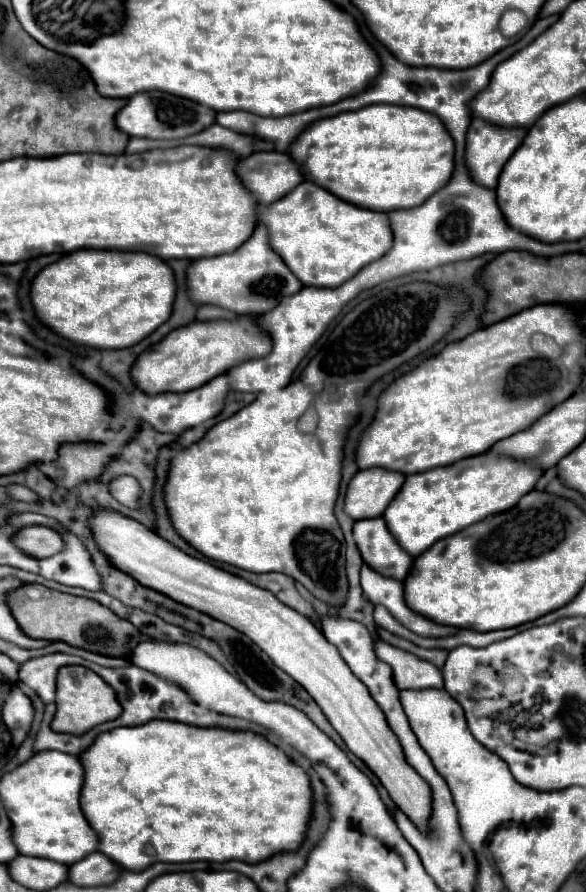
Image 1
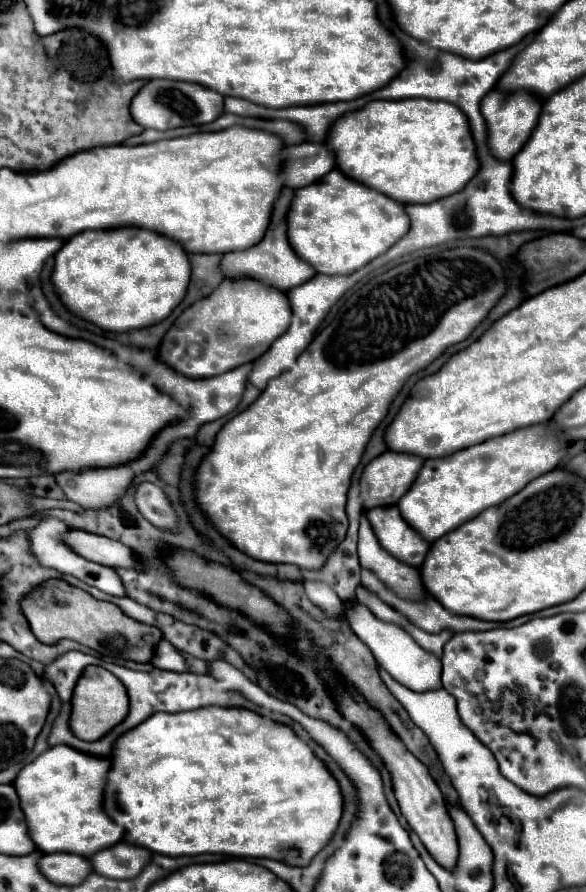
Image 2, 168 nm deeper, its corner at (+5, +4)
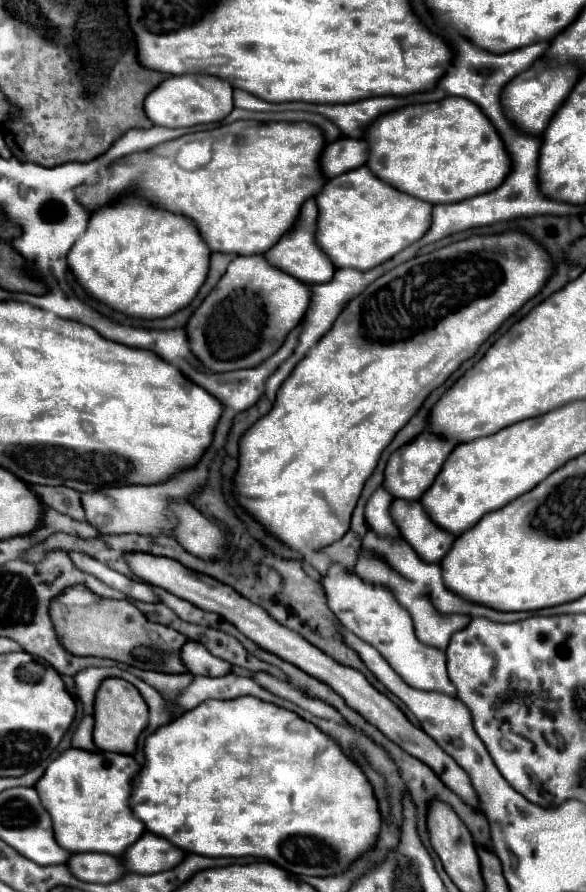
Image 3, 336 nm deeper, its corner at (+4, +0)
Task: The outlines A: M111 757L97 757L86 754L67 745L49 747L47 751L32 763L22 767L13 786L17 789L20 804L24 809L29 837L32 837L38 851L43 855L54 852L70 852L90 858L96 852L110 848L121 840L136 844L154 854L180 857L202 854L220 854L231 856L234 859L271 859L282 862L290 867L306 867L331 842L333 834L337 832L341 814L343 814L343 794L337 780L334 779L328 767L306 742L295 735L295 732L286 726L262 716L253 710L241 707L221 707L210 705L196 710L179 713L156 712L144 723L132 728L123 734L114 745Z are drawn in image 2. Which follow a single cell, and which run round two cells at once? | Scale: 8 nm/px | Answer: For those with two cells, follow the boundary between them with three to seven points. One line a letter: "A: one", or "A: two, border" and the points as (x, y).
A: two, border (111, 756), (111, 764), (104, 785), (102, 804), (104, 811), (123, 829), (124, 838)

